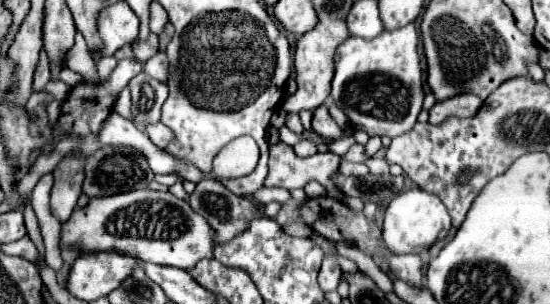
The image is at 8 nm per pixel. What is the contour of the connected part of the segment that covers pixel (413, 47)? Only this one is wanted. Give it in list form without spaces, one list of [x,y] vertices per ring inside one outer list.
[[[409,23],[409,25],[395,29],[395,31],[383,31],[375,39],[349,37],[345,43],[341,43],[337,47],[331,99],[333,99],[333,103],[337,103],[343,109],[343,113],[349,117],[349,121],[357,129],[363,129],[371,137],[373,135],[397,137],[397,135],[403,135],[415,127],[417,115],[419,115],[423,99],[425,99],[417,45],[419,45],[419,37],[417,37],[415,23]]]

